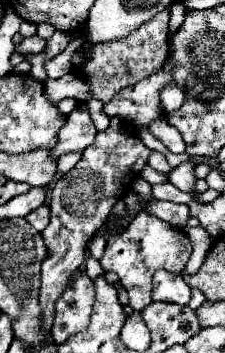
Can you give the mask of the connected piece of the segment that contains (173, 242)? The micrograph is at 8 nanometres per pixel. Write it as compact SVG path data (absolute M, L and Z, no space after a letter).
M139 211L137 217L119 233L113 233L107 241L105 253L101 257L103 271L113 271L119 275L121 285L129 293L129 305L135 311L143 311L151 303L151 277L157 269L181 273L191 257L191 241L181 229L173 229L161 219L153 219L149 213Z

